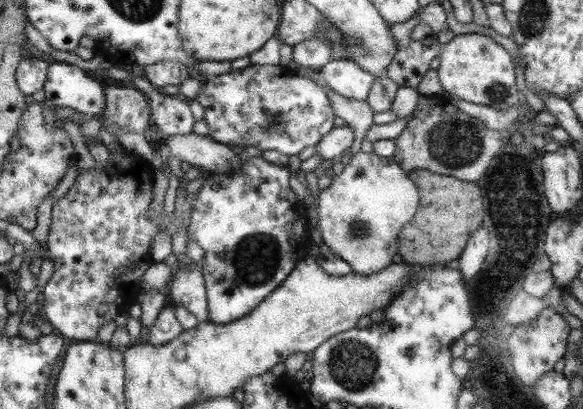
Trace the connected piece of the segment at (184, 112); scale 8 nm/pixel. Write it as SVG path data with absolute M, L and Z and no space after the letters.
M135 73L131 79L136 89L148 97L151 104L153 126L161 137L169 135L186 135L192 132L194 117L192 117L188 101L179 96L160 95L146 78Z

